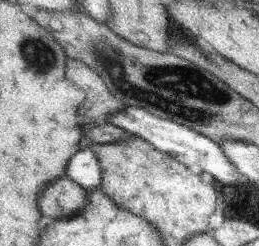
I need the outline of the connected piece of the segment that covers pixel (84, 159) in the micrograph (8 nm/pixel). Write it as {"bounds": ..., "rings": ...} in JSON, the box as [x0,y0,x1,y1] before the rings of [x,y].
{"bounds":[65,146,101,190],"rings":[[[90,146],[86,149],[79,149],[69,159],[65,176],[73,180],[73,182],[79,183],[87,190],[100,188],[101,165]]]}

